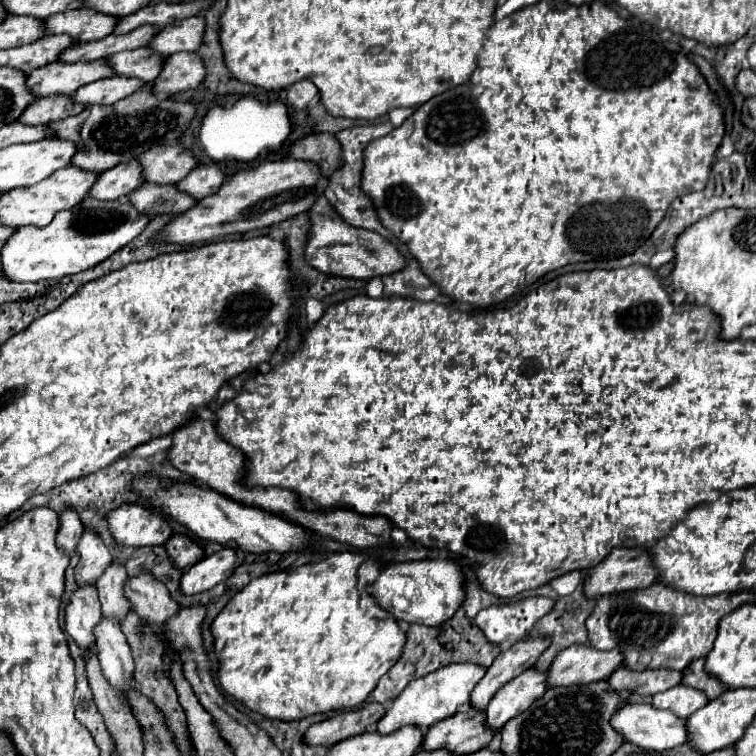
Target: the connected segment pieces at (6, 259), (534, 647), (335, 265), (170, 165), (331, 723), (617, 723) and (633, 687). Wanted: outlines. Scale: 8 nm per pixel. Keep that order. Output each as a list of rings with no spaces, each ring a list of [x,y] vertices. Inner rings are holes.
[[[85,197],[81,203],[69,211],[59,211],[55,219],[45,227],[19,227],[1,247],[1,269],[9,281],[41,281],[41,279],[61,279],[85,271],[119,247],[135,239],[147,225],[149,215],[141,215],[129,207],[127,199],[117,201],[95,201]]]
[[[525,639],[517,641],[511,649],[501,651],[493,665],[487,669],[485,677],[477,683],[477,687],[471,693],[471,707],[485,711],[491,697],[511,679],[521,675],[525,669],[529,669],[537,657],[545,651],[545,639]]]
[[[321,195],[309,209],[309,235],[305,245],[305,261],[321,273],[353,279],[373,279],[379,275],[395,273],[405,267],[405,259],[389,241],[385,241],[381,235],[373,231],[349,225],[335,211],[335,207],[329,203],[325,195]]]
[[[157,145],[135,157],[143,167],[143,179],[153,183],[177,183],[193,167],[197,167],[195,155],[181,145]]]
[[[367,703],[359,711],[347,711],[347,713],[341,713],[337,717],[331,717],[331,719],[325,719],[321,723],[311,725],[305,731],[303,741],[311,747],[317,747],[317,745],[331,747],[343,739],[361,735],[367,729],[373,729],[383,713],[385,713],[383,705]]]
[[[627,703],[621,709],[617,709],[611,719],[609,719],[611,727],[627,741],[633,743],[641,749],[655,749],[655,751],[663,751],[663,749],[673,749],[677,745],[683,745],[687,735],[685,735],[685,721],[677,719],[673,713],[669,711],[661,711],[655,709],[653,705],[633,705]]]
[[[619,667],[607,679],[613,691],[631,691],[639,695],[655,695],[675,687],[681,681],[681,671],[657,669],[657,671],[629,671]]]

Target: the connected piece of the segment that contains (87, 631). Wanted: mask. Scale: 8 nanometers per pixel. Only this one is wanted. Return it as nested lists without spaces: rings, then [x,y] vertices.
[[[79,587],[71,597],[69,607],[65,609],[65,629],[77,643],[77,647],[87,653],[95,647],[95,627],[101,621],[101,603],[97,597],[97,589]]]

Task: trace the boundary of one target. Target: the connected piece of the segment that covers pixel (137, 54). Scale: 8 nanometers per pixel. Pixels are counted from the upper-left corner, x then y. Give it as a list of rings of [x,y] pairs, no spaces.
[[[141,47],[111,55],[107,57],[107,63],[115,75],[137,77],[147,83],[149,79],[157,77],[157,71],[161,71],[161,59],[161,55],[153,55],[153,51],[145,51],[145,47]]]

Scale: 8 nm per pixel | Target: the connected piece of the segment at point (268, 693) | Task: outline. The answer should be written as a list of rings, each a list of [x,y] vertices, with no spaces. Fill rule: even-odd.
[[[335,553],[327,561],[257,577],[221,609],[221,615],[211,623],[211,635],[219,659],[217,683],[225,695],[241,701],[253,713],[279,721],[299,721],[315,713],[351,709],[367,699],[377,681],[399,659],[405,633],[385,609],[361,603],[361,599],[367,599],[365,587],[369,587],[369,579],[381,563],[371,557],[357,567],[357,563],[343,563],[341,555],[357,561],[357,555]]]

